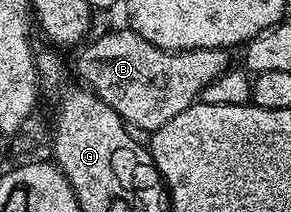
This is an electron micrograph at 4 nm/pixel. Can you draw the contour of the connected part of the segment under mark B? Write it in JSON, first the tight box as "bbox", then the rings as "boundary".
{"bbox":[78,27,231,131],"boundary":[[[123,27],[116,31],[109,30],[99,34],[94,43],[89,42],[80,52],[78,73],[80,78],[108,107],[112,107],[121,115],[127,126],[135,130],[153,131],[164,127],[168,119],[180,115],[180,111],[197,102],[204,86],[218,78],[231,68],[230,53],[227,50],[202,48],[189,50],[168,50],[148,43],[139,33]]]}

